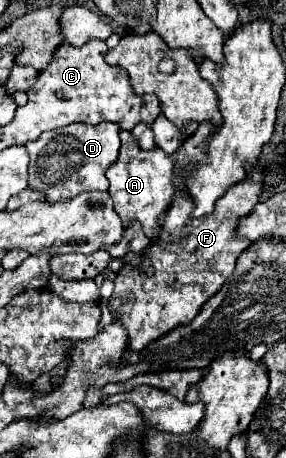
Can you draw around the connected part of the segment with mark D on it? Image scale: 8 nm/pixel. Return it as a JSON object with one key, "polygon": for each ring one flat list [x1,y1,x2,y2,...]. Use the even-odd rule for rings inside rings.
{"polygon":[[113,122,97,126,71,124,67,130,43,132,37,140,25,144,29,152,29,188,45,194,47,202,71,200,87,190,107,190,107,168,119,154,119,128]]}

